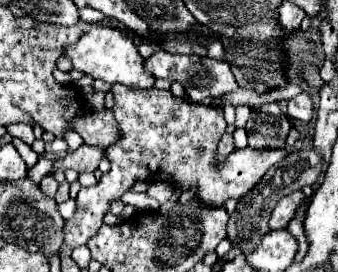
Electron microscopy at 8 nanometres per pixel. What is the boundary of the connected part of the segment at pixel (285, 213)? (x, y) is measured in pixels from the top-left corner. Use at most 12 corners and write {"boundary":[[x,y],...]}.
{"boundary":[[301,191],[279,199],[271,229],[287,229],[305,199]]}

